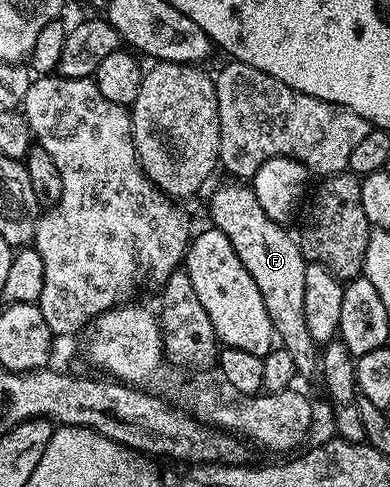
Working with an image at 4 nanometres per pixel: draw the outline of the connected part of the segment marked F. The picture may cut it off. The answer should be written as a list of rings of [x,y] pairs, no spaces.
[[[228,181],[212,195],[212,223],[215,230],[226,233],[230,237],[230,245],[234,245],[234,253],[246,265],[246,273],[254,277],[254,285],[258,285],[258,293],[262,293],[262,301],[266,305],[266,313],[272,322],[272,330],[279,346],[290,353],[294,360],[297,376],[315,376],[320,370],[320,351],[306,330],[306,313],[304,311],[304,290],[306,277],[304,269],[306,260],[300,251],[300,244],[295,238],[287,235],[285,228],[266,217],[266,209],[258,205],[258,197],[251,186],[244,181]]]

